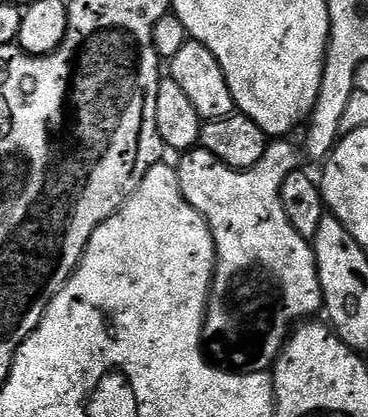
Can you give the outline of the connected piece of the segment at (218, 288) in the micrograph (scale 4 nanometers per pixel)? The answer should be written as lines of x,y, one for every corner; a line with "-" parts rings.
286,139
271,140
264,151
264,159
251,169
228,167
201,147
183,152
177,169
184,199
188,199
192,208
205,219
214,236
216,266
214,284
210,286
210,304
206,306
206,325
202,328
204,349
219,366
231,371
267,372
282,353
295,326
313,318
310,316
323,308
313,244
303,239
296,227
288,223
284,203
280,203
280,187
284,187
284,179
288,179
290,172
300,165
297,151
288,142

